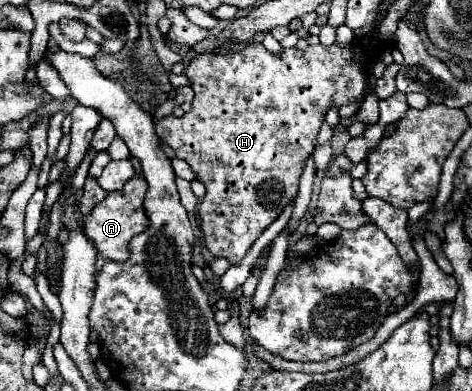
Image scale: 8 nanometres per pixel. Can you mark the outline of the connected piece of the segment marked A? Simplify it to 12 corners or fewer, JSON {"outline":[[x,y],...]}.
{"outline":[[133,175],[89,217],[85,235],[105,259],[125,263],[149,227],[145,177]]}

